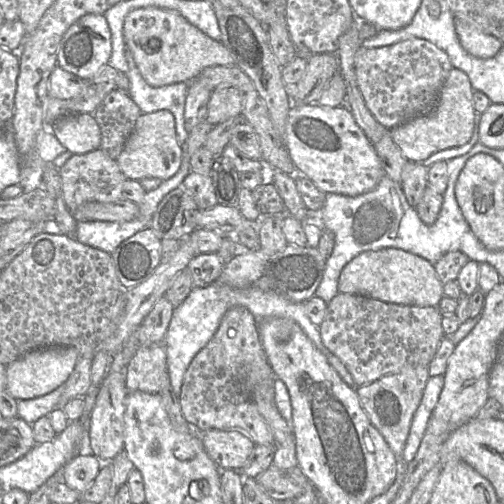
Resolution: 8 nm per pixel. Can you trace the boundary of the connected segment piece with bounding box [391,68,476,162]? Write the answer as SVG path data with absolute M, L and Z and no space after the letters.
M452 68L435 108L429 114L412 119L391 130L392 138L403 156L411 162L423 162L439 151L468 143L474 132L476 113L473 93L467 74L460 69Z

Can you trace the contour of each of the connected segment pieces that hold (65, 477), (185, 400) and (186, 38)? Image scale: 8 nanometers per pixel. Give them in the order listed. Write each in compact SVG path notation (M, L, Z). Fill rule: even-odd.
M77 455L62 467L62 480L73 490L84 492L100 470L100 460L94 455Z
M233 307L224 314L213 338L195 356L185 373L179 396L182 414L193 430L235 430L247 434L256 445L272 445L274 444L272 432L259 413L251 392L254 382L274 377L262 346L256 318L245 307Z
M132 9L124 19L123 34L142 78L153 87L189 83L206 68L235 65L231 52L221 42L211 39L173 10Z

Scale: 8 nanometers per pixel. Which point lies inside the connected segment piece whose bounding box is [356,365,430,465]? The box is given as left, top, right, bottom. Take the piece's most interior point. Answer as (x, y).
(390, 402)

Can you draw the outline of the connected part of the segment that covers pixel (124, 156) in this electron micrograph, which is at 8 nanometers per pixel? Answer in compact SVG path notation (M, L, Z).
M160 110L138 117L117 162L126 179L158 178L165 181L178 172L182 159L183 150L176 140L174 116L167 110Z

